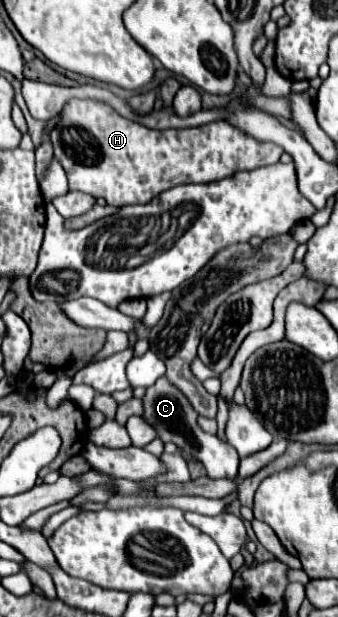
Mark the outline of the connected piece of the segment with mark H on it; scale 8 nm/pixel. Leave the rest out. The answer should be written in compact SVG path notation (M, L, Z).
M70 99L50 131L54 157L62 163L70 191L82 191L122 207L148 203L158 193L184 183L210 183L238 171L272 165L280 159L282 147L262 143L228 121L216 121L192 129L148 129L124 119L110 105L92 99Z

